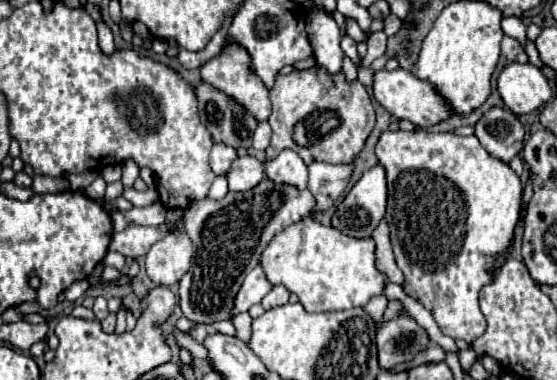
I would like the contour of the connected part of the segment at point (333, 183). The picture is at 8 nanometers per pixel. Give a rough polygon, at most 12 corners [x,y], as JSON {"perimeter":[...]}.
{"perimeter":[[312,162],[314,218],[336,204],[354,164]]}

